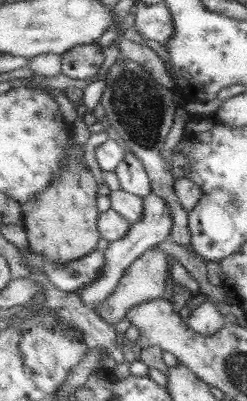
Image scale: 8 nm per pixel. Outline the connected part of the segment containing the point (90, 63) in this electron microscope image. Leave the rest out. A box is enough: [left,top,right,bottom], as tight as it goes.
[63,43,105,80]

